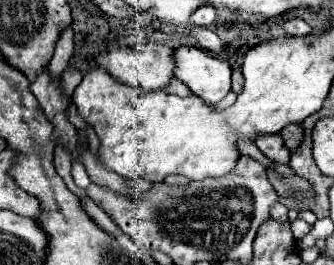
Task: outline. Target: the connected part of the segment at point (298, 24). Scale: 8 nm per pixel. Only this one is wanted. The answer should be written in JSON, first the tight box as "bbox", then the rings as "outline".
{"bbox":[281,18,311,36],"outline":[[[285,18],[281,26],[287,34],[295,34],[295,36],[303,36],[303,34],[311,32],[311,26],[301,18]]]}

